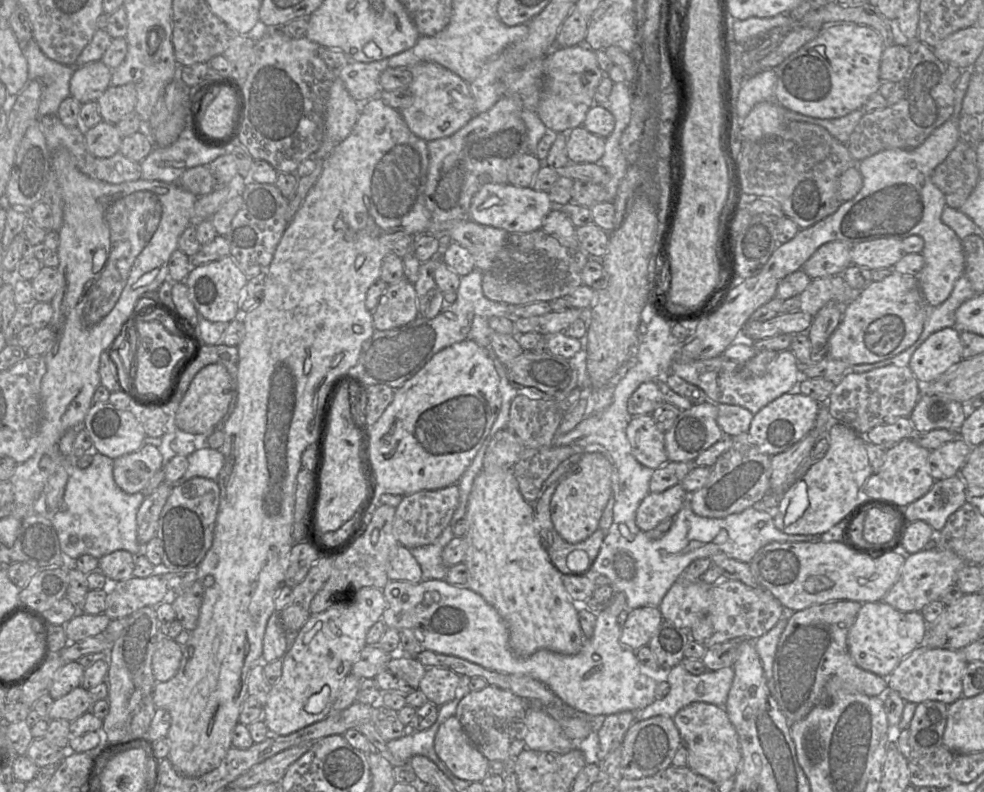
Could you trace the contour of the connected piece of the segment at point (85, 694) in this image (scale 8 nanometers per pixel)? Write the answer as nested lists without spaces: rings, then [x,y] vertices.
[[[79,686],[68,694],[54,700],[47,718],[49,720],[64,719],[72,722],[90,711],[92,699],[89,692]]]

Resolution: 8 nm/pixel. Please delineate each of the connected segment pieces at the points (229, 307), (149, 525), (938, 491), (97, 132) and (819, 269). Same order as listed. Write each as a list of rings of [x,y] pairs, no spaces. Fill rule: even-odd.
[[[231,256],[200,266],[192,267],[184,283],[187,286],[189,299],[200,316],[210,322],[230,323],[237,317],[238,300],[241,290],[248,283],[247,276]]]
[[[172,484],[159,485],[153,493],[145,497],[137,512],[137,539],[144,547],[156,537],[161,511],[172,491]]]
[[[960,475],[936,480],[921,498],[905,507],[909,522],[927,522],[935,532],[940,532],[949,516],[968,501],[966,485]]]
[[[101,121],[85,130],[84,139],[87,149],[96,158],[110,158],[120,150],[122,137],[116,125]]]
[[[831,241],[821,247],[805,262],[802,270],[812,279],[842,275],[852,264],[850,244]]]

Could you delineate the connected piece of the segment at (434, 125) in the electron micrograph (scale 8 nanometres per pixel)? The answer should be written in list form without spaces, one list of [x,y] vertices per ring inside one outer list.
[[[421,62],[413,66],[411,72],[413,80],[409,89],[413,94],[413,103],[400,112],[416,136],[427,142],[449,137],[476,116],[470,84],[460,76],[435,62]]]

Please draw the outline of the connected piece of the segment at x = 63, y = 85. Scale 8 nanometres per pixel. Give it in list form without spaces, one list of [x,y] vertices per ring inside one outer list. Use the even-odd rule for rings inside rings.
[[[33,39],[22,47],[28,63],[29,80],[39,80],[42,84],[39,117],[55,116],[61,102],[70,96],[74,66],[51,60]]]

